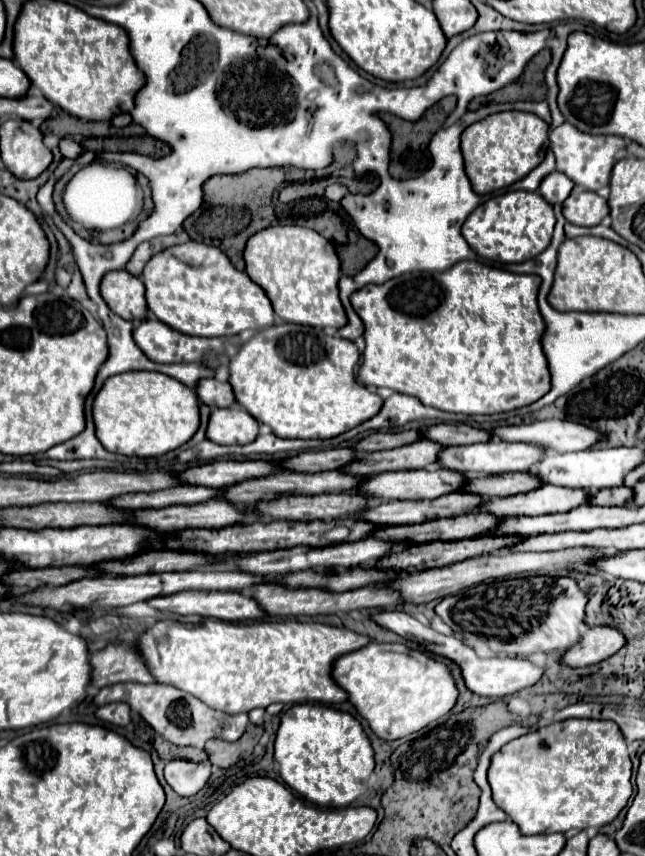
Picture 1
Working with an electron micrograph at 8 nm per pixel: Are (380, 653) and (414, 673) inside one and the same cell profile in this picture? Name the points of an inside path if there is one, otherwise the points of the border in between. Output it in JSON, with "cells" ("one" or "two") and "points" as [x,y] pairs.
{"cells":"one","points":[[396,660]]}

